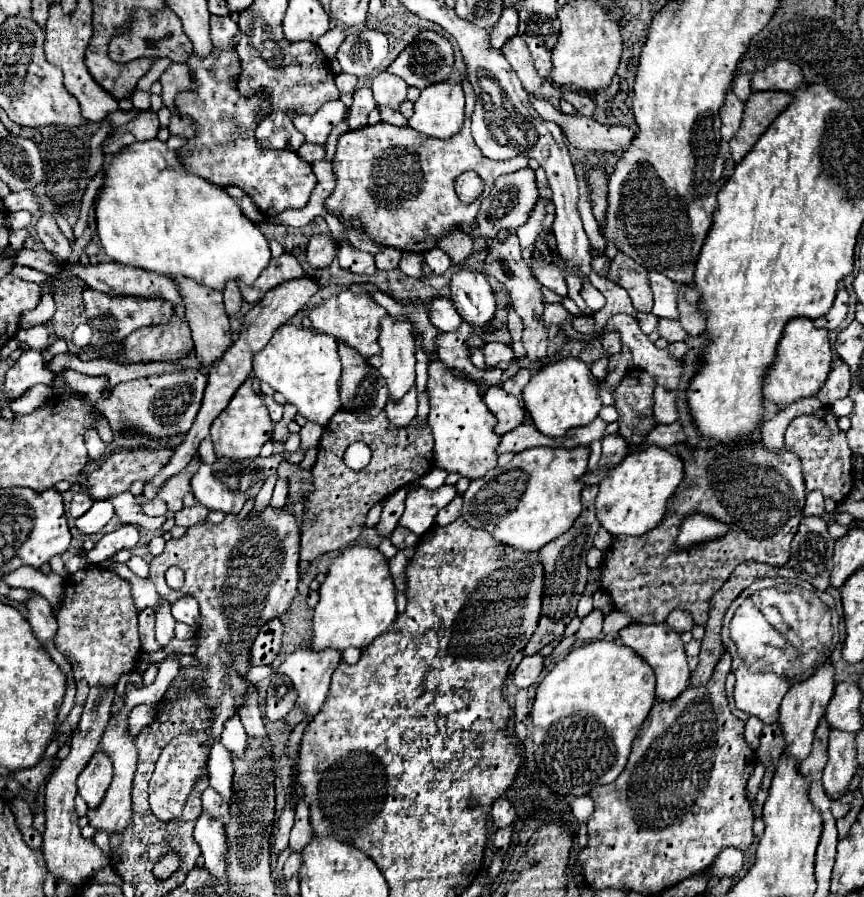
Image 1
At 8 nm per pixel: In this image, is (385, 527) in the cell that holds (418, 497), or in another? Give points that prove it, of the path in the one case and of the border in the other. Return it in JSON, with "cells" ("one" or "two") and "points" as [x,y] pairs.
{"cells":"two","points":[[398,526],[399,520],[401,519],[401,516],[404,512],[404,503],[407,499],[407,494],[409,493],[411,486]]}

